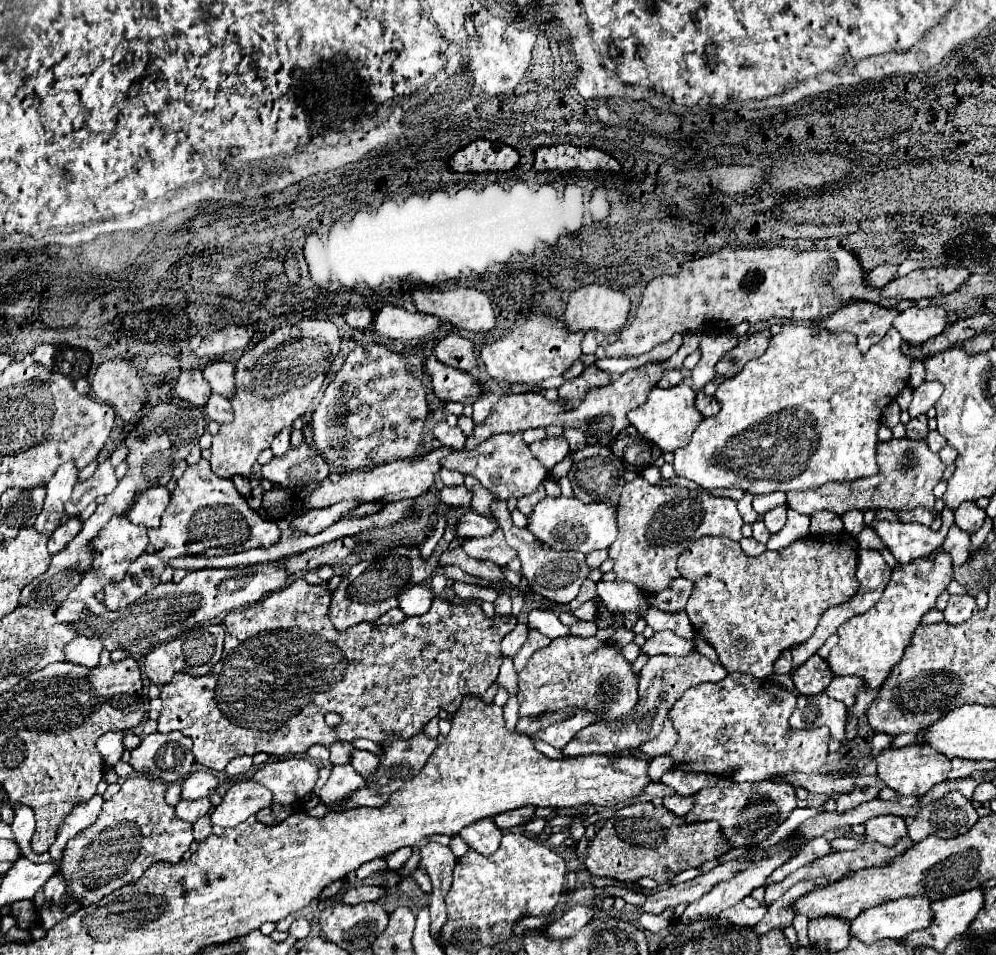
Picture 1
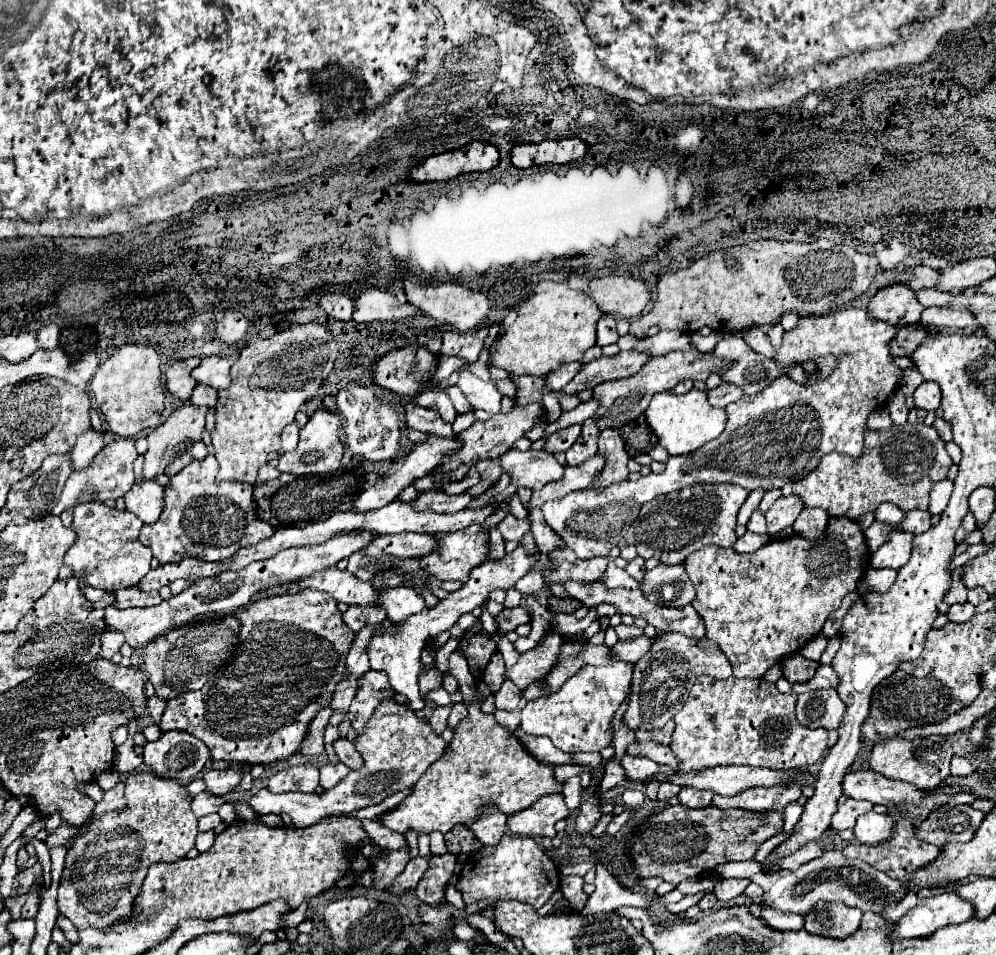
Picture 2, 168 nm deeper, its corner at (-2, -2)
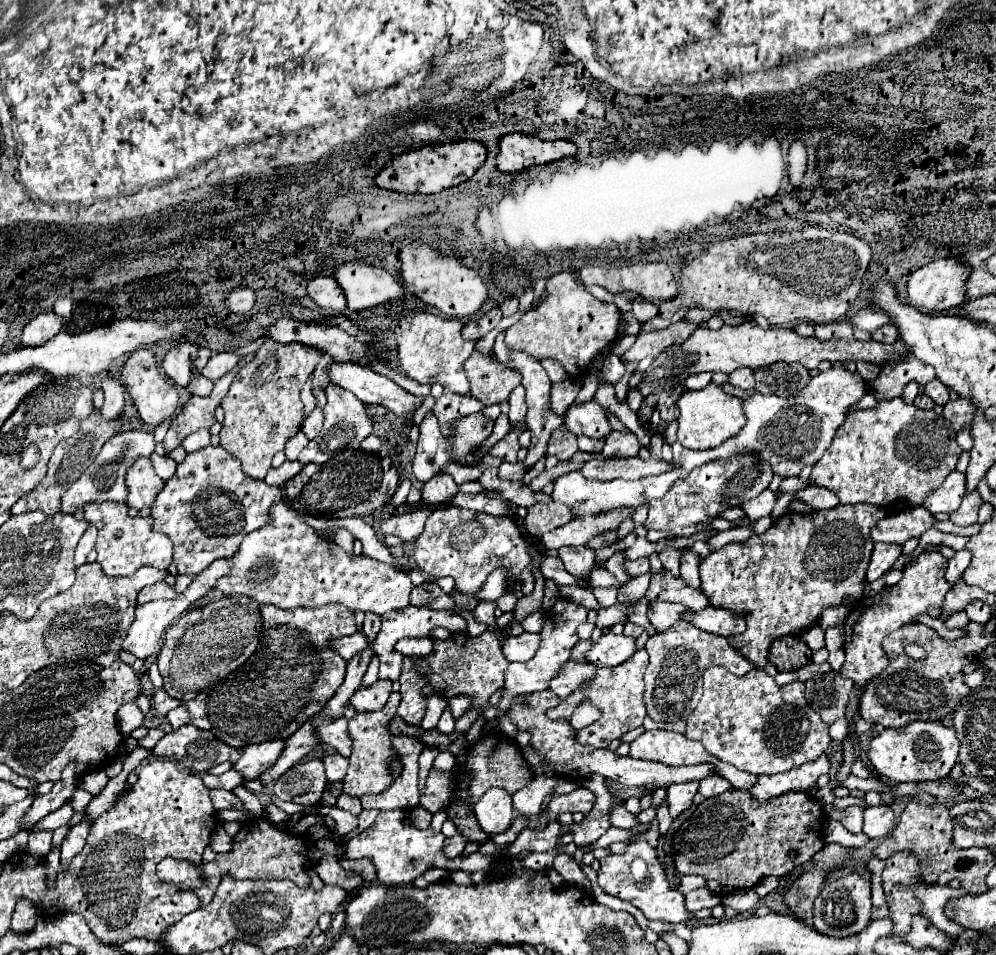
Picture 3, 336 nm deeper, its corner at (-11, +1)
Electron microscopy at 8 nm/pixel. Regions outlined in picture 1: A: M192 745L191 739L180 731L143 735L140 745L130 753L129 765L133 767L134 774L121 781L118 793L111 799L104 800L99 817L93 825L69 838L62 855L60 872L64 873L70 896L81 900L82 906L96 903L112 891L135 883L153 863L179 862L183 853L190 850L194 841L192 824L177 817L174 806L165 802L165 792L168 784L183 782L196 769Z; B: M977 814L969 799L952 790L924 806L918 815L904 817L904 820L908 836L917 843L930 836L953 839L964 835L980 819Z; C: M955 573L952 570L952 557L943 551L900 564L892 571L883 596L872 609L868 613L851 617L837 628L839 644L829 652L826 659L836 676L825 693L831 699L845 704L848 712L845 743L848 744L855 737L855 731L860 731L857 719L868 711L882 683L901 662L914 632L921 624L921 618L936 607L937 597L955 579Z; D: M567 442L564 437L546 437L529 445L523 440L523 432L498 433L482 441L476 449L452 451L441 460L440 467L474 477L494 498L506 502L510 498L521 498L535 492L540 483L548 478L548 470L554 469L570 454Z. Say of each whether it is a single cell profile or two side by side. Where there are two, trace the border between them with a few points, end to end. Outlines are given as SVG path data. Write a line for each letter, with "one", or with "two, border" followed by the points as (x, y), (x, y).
A: two, border (134, 772), (144, 773), (167, 784)
B: one
C: two, border (836, 676), (857, 675), (865, 683), (866, 688), (856, 695), (853, 708), (848, 712)
D: two, border (529, 445), (530, 452), (547, 470)

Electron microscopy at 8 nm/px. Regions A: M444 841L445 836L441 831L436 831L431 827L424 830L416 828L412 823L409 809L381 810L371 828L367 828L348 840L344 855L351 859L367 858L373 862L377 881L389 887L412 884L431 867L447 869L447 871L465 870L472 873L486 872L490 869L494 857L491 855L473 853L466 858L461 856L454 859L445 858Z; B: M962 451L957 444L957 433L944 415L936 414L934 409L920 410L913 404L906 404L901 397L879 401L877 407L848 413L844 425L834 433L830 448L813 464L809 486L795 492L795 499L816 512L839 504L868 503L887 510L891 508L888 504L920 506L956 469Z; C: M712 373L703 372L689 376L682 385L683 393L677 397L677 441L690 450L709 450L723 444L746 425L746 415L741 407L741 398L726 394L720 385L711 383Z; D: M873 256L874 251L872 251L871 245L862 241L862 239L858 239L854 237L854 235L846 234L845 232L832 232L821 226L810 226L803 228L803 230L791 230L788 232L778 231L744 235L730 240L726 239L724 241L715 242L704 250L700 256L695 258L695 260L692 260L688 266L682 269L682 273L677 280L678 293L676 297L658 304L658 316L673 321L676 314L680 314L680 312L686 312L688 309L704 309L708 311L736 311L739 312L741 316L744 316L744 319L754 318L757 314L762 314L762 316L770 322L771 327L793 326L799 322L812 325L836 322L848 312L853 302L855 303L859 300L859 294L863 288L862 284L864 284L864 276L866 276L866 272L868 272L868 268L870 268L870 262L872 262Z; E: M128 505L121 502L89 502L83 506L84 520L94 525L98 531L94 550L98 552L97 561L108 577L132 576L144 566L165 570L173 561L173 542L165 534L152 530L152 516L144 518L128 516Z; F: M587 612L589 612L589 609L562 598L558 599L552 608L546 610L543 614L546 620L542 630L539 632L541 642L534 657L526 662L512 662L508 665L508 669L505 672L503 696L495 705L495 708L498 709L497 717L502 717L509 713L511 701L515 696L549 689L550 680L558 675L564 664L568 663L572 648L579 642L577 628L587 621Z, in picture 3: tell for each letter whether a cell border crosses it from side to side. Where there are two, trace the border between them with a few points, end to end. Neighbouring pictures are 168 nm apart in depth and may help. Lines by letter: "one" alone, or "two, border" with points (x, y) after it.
A: one
B: two, border (809, 485), (825, 487), (836, 496), (839, 503)
C: two, border (711, 383), (700, 389), (684, 390)
D: one
E: one
F: one

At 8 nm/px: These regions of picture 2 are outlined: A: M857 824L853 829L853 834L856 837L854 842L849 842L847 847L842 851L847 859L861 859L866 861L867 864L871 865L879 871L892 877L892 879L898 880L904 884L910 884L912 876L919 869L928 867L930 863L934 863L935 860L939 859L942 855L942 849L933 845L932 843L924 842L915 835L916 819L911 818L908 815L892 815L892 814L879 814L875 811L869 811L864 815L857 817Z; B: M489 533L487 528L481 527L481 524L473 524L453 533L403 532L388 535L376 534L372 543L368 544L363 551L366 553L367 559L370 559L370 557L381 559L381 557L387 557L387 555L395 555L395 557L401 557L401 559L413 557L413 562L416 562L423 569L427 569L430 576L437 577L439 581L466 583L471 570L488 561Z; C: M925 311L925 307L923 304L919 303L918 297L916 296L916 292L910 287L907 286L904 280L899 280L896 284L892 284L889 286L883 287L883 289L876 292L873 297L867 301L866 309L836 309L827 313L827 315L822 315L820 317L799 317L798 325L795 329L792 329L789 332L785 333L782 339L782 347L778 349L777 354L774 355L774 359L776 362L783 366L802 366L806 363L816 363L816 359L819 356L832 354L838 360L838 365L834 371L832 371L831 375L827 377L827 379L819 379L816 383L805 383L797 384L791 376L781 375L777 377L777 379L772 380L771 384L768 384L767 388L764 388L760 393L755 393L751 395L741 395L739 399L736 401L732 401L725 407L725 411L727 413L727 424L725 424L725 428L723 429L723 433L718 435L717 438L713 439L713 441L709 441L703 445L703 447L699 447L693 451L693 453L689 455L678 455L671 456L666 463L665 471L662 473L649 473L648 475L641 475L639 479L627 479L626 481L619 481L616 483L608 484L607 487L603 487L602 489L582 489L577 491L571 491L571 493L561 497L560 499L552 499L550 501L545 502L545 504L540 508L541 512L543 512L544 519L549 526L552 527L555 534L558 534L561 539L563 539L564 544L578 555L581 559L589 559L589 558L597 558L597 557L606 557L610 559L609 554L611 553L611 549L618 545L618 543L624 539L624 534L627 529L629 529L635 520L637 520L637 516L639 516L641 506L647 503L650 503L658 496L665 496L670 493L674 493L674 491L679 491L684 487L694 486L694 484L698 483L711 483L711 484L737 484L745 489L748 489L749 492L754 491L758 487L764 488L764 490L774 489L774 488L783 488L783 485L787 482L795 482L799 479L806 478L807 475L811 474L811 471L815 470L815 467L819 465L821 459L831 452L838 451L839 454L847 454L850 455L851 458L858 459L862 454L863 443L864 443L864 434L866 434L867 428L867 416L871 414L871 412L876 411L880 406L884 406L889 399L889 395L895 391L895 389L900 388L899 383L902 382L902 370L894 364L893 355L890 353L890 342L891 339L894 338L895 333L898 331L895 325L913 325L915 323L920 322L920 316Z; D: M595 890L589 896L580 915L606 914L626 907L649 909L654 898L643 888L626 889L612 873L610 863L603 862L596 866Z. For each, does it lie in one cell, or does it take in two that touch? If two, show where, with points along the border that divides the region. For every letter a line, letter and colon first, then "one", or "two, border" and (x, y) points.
A: two, border (895, 815), (894, 829), (888, 838), (877, 844), (865, 844), (855, 841)
B: two, border (432, 534), (431, 536), (438, 545), (415, 561)
C: two, border (867, 307), (867, 311), (874, 318), (894, 326)
D: one

